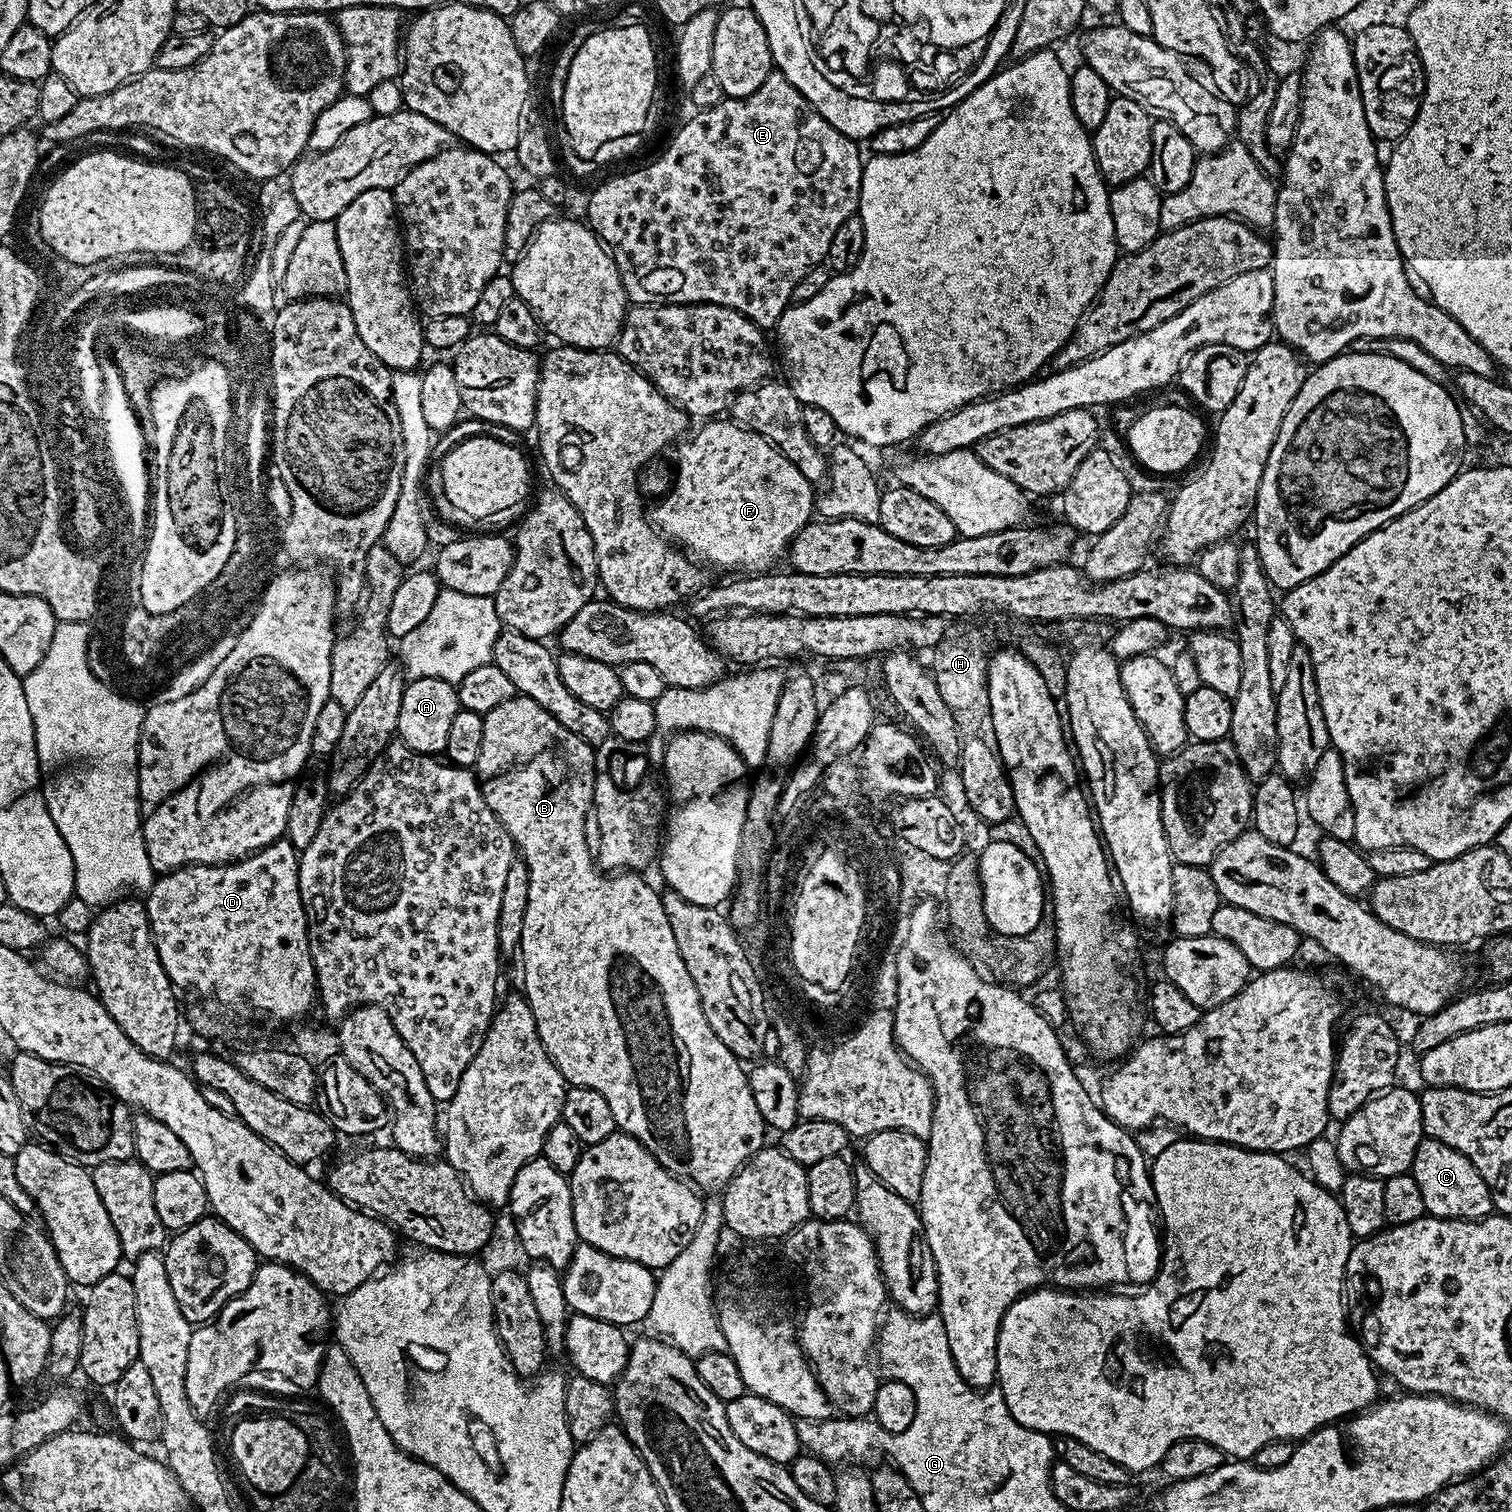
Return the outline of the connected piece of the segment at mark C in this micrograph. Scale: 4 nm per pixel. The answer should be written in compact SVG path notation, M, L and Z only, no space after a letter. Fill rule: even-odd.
M1423 1139L1414 1154L1414 1162L1410 1169L1414 1182L1418 1182L1418 1190L1422 1190L1422 1202L1425 1213L1429 1216L1440 1216L1443 1220L1481 1220L1483 1216L1493 1215L1492 1191L1486 1186L1482 1174L1458 1150L1446 1146L1437 1140Z

